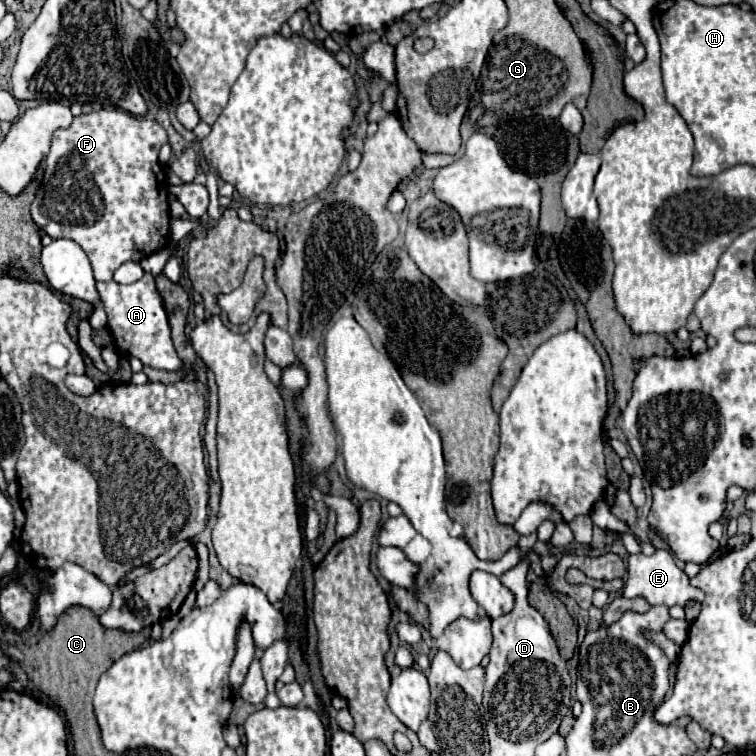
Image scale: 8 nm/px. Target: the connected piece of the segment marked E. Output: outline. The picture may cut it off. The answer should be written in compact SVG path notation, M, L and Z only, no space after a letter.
M656 550L652 556L644 556L644 554L634 554L628 558L628 578L622 590L624 598L636 598L636 596L644 596L650 604L666 604L666 606L684 606L690 600L702 602L704 600L704 592L700 588L690 586L688 576L684 574L684 570L680 570L672 558L672 554L668 550Z

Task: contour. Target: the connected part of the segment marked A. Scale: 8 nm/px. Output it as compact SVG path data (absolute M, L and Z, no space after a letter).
M144 274L138 282L122 286L114 280L110 282L98 282L96 290L100 294L100 302L108 316L108 328L114 338L118 354L124 352L128 356L138 358L144 366L160 368L168 372L184 372L184 362L178 358L172 338L170 338L170 326L168 316L162 306L162 298L154 286L154 276Z

